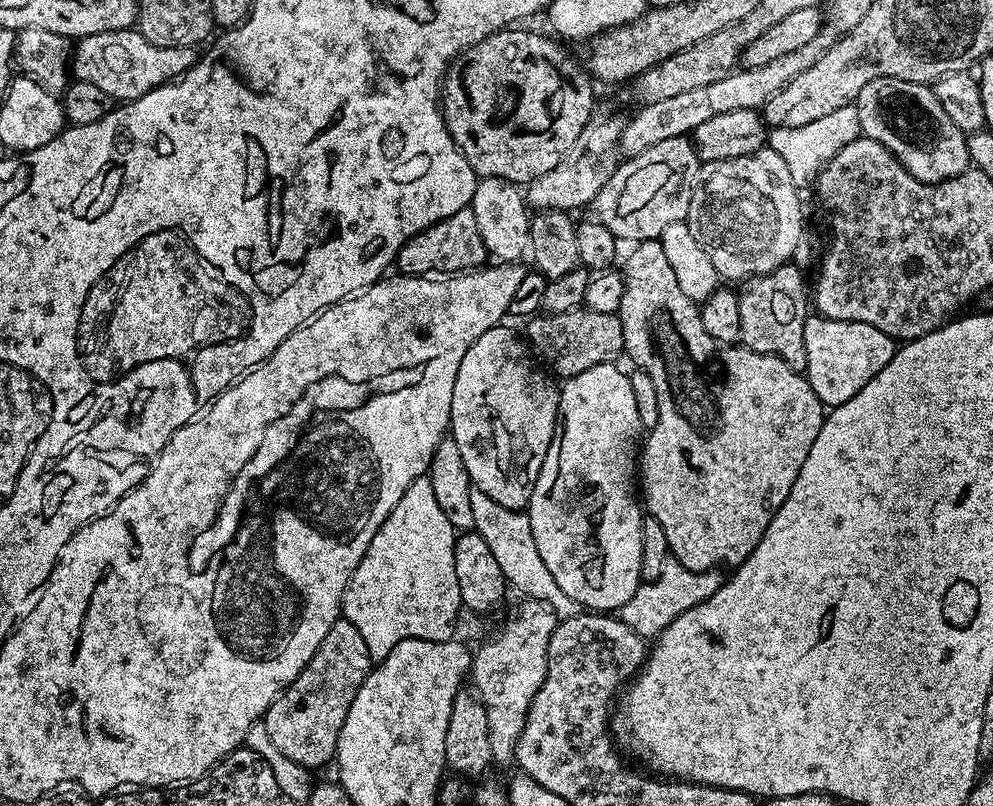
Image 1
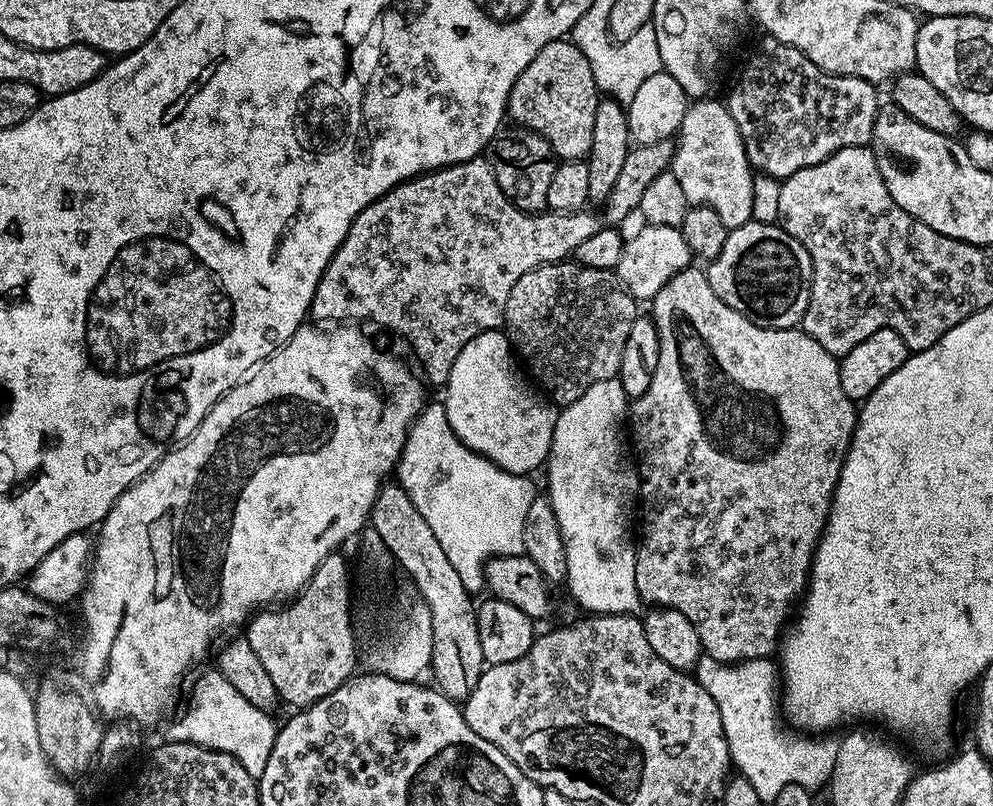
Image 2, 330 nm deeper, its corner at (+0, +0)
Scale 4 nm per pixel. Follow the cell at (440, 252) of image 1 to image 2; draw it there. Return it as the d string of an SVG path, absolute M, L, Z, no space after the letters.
M671 139L629 147L626 162L622 165L621 173L618 174L618 182L614 182L614 190L610 190L610 194L602 202L604 213L600 216L601 221L594 213L588 212L589 210L579 212L553 212L551 210L527 212L518 206L514 206L514 202L505 194L502 186L498 186L498 182L494 178L494 170L489 166L487 159L484 158L458 162L445 168L437 168L435 172L426 172L423 176L414 176L411 180L403 180L401 184L388 191L385 196L378 198L370 206L366 206L366 210L362 210L358 214L358 218L354 218L342 246L338 246L334 258L330 258L326 270L314 290L314 298L310 309L311 315L313 317L316 315L320 320L332 320L328 322L373 320L374 323L381 324L382 327L389 328L392 332L401 332L412 343L412 352L416 355L417 362L420 363L421 369L419 368L419 371L422 373L423 379L429 385L431 385L430 383L440 384L439 386L447 385L450 370L454 366L454 358L458 358L458 354L462 354L462 346L466 346L466 342L470 342L470 338L474 338L483 332L499 329L503 325L506 298L510 298L510 290L514 290L514 282L518 282L518 278L522 278L522 274L530 274L530 270L534 270L543 264L558 264L567 261L569 257L575 254L578 246L582 245L586 238L591 238L599 232L602 225L622 225L623 220L631 212L639 209L642 194L646 194L646 186L650 186L650 182L654 182L654 178L658 178L658 174L671 169L675 153L676 145Z

